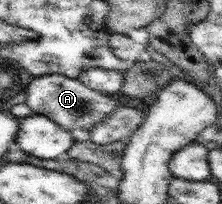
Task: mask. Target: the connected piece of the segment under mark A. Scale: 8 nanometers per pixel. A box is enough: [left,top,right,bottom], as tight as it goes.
[25,74,118,133]

